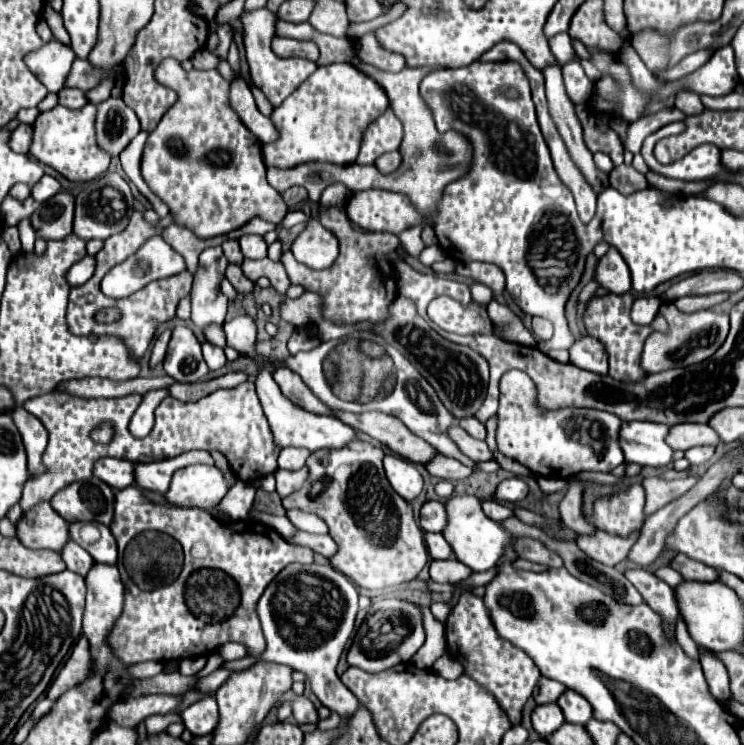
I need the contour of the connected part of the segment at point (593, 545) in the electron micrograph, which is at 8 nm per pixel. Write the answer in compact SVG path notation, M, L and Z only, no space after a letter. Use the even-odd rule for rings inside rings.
M598 531L594 535L578 535L578 547L592 559L604 563L604 565L618 565L626 559L626 551L630 551L630 545L634 545L634 539L638 535L628 535L626 539L620 539L620 535L610 535L606 531Z

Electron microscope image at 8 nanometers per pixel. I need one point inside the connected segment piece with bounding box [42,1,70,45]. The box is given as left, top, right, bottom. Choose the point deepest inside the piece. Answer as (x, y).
(54, 20)

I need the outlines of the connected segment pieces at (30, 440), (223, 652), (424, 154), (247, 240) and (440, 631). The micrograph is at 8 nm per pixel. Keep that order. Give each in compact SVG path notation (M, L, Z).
M22 407L12 409L12 419L24 439L24 447L28 453L28 473L30 473L30 477L34 477L46 469L46 467L42 467L42 453L46 449L48 431L34 415L30 415Z
M224 643L222 647L216 649L216 653L218 653L224 661L242 659L242 657L246 657L246 647L244 647L242 643Z
M352 57L350 63L358 65L360 71L364 71L372 79L376 79L386 89L390 107L392 107L394 115L398 115L398 119L404 125L404 143L402 143L404 159L402 159L400 167L394 173L382 175L382 173L378 173L378 169L374 165L362 165L362 189L378 187L378 189L404 193L412 199L412 203L420 211L430 215L432 213L430 209L434 209L436 201L442 197L442 191L444 191L442 187L446 187L448 183L452 183L460 175L464 175L468 171L468 163L470 163L470 143L456 131L438 133L434 129L434 119L432 119L426 103L418 95L418 85L420 85L422 77L426 77L430 71L434 71L434 67L416 67L416 69L404 67L400 73L392 73L392 75L384 73L382 75L376 71L376 67L360 63L358 57Z
M244 235L240 239L240 247L246 259L262 259L267 256L268 245L260 235Z
M422 607L424 613L424 629L426 629L426 643L418 649L418 655L414 655L414 665L420 669L430 669L432 663L444 655L446 651L446 633L444 625L438 623L428 607Z

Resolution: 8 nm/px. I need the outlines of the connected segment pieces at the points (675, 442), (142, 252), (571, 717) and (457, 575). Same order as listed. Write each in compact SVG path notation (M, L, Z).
M682 423L682 427L670 427L670 433L666 437L666 443L672 449L686 451L696 445L718 445L718 435L710 425L702 423Z
M154 235L150 237L134 255L130 255L128 259L124 259L122 263L118 263L116 267L112 267L104 279L102 279L102 291L108 295L108 297L114 297L114 299L120 299L120 297L128 297L132 293L136 293L138 289L142 289L144 285L148 285L150 281L156 281L156 279L164 279L164 277L170 277L170 275L176 275L180 271L184 271L186 265L184 265L184 259L172 249L168 247L168 243Z
M566 689L560 697L558 697L558 707L564 713L564 719L568 723L576 723L576 725L586 725L586 721L592 717L592 707L590 703L582 697L576 695L576 691Z
M450 557L446 561L432 561L430 563L430 577L436 581L436 583L460 583L464 581L468 575L472 573L470 567L466 567L464 563L460 563L458 559Z

